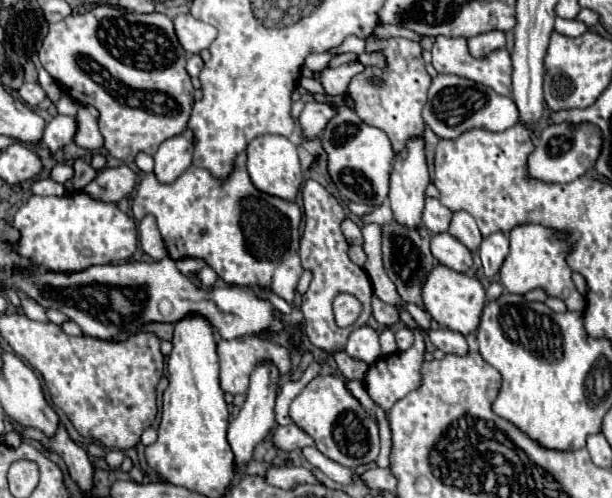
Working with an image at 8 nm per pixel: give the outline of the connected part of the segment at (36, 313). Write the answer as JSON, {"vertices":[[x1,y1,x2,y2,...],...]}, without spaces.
{"vertices":[[17,290,16,292,17,296,21,298,21,308,23,308,23,314,25,314,27,318,31,318,31,320,41,320,41,322,47,320,45,310,43,310,35,300,31,300,29,296,25,296,25,292,21,292,21,290]]}

